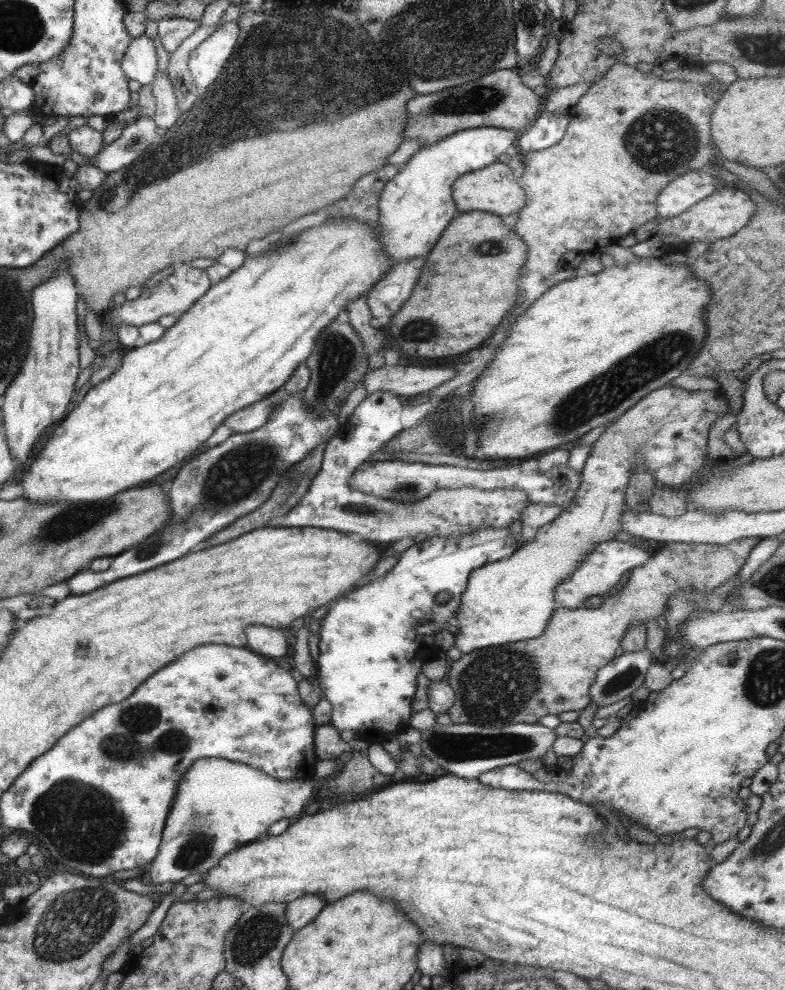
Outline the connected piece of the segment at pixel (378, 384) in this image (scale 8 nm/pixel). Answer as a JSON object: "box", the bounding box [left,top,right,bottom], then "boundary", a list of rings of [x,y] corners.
{"box":[364,365,459,398],"boundary":[[[384,365],[380,369],[364,373],[365,397],[375,392],[389,392],[399,396],[413,398],[419,394],[434,390],[441,383],[449,381],[459,368]]]}

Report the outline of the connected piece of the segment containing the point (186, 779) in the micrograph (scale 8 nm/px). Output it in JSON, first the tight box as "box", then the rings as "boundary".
{"box":[148,759,313,885],"boundary":[[[224,759],[195,760],[187,773],[177,782],[177,792],[175,792],[169,815],[165,818],[156,855],[150,862],[151,868],[148,872],[150,883],[154,885],[165,882],[177,883],[187,876],[205,873],[216,866],[219,859],[226,856],[229,851],[258,840],[257,836],[265,836],[267,828],[273,822],[301,814],[301,809],[313,787],[311,781],[279,782],[261,773],[259,769]]]}

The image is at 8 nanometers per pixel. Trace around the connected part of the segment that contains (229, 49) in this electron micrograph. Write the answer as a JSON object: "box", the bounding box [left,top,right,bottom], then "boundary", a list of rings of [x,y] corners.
{"box":[187,20,239,90],"boundary":[[[225,20],[215,28],[189,55],[187,69],[195,84],[203,90],[211,84],[236,48],[239,27],[235,21]]]}

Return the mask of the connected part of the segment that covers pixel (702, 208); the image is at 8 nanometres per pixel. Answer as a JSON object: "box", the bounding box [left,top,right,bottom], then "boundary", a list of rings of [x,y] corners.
{"box":[655,185,759,252],"boundary":[[[724,185],[715,189],[707,198],[692,204],[677,216],[668,219],[655,216],[657,221],[655,234],[659,234],[662,244],[667,246],[669,243],[669,246],[673,246],[673,252],[677,246],[685,248],[685,246],[695,244],[695,242],[712,243],[724,239],[726,236],[734,235],[735,232],[742,229],[757,209],[759,208],[755,206],[755,202],[751,202],[748,192]]]}

